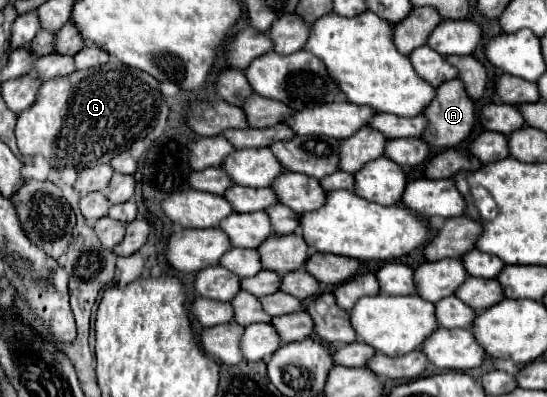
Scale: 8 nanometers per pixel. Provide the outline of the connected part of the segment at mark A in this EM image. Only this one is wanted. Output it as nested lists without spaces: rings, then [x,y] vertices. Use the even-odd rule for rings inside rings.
[[[458,78],[444,82],[442,86],[436,88],[434,102],[430,102],[430,108],[426,106],[424,116],[426,116],[430,128],[426,126],[426,130],[422,132],[420,138],[424,142],[428,142],[428,146],[434,146],[434,148],[454,148],[454,146],[458,146],[472,132],[474,120],[476,120],[474,104],[468,98],[468,94],[466,94],[466,90],[464,90],[464,86]]]

